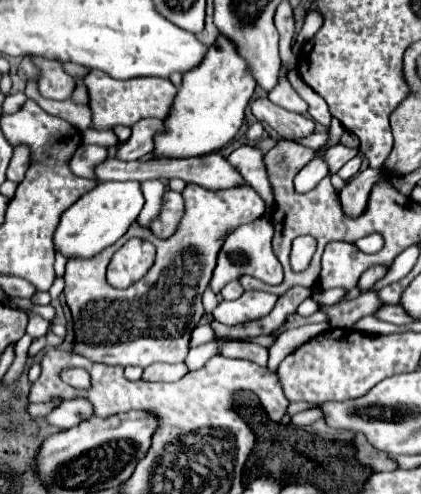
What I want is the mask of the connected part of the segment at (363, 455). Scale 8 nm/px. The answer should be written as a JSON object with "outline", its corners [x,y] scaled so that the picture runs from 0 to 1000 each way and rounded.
{"outline":[[[853,883],[853,891],[843,895],[843,911],[848,911],[848,919],[843,919],[848,935],[881,947],[886,955],[891,951],[938,951],[943,947],[943,939],[924,927],[924,919],[914,919],[905,911],[886,907],[881,899],[872,899],[872,891],[862,891],[862,883]]]}

